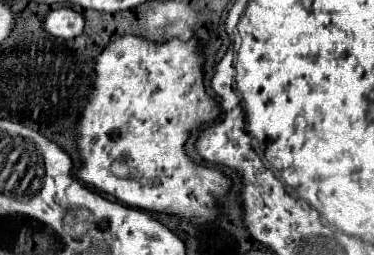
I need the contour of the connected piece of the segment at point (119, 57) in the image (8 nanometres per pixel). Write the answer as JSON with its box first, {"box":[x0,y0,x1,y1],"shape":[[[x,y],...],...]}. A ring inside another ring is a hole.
{"box":[77,36,231,224],"shape":[[[121,36],[113,44],[109,44],[95,62],[97,78],[79,116],[81,120],[77,126],[79,134],[77,144],[83,164],[77,170],[77,178],[131,208],[175,214],[181,220],[193,224],[195,222],[205,224],[215,220],[217,202],[227,194],[231,180],[215,168],[197,166],[185,154],[185,142],[189,138],[189,130],[219,116],[217,102],[209,98],[205,92],[201,64],[203,56],[197,40],[179,42],[177,38],[173,38],[165,44],[155,44],[145,42],[145,38],[137,36]],[[115,160],[125,160],[131,166],[131,170],[139,174],[139,178],[115,176],[111,172],[111,164]]]}

